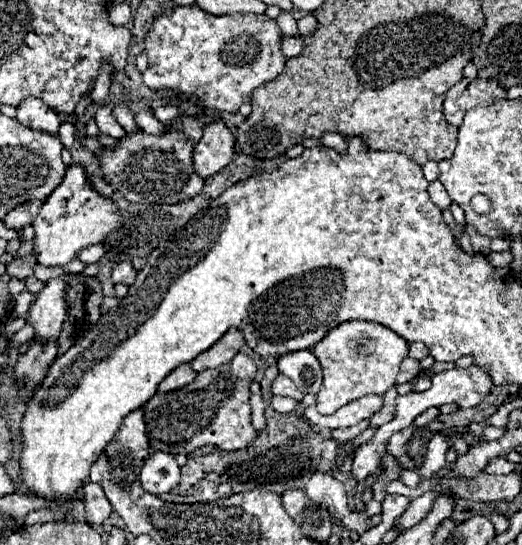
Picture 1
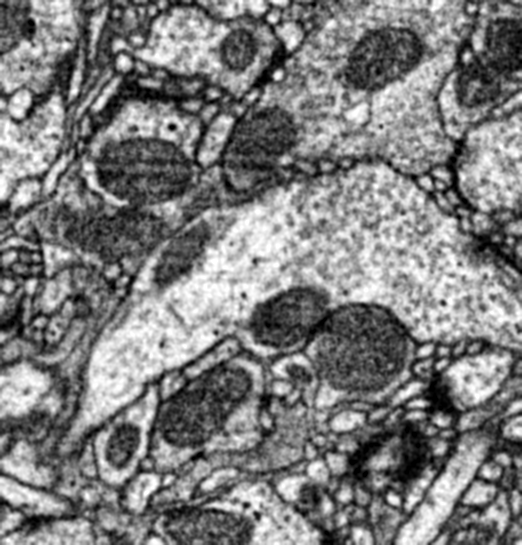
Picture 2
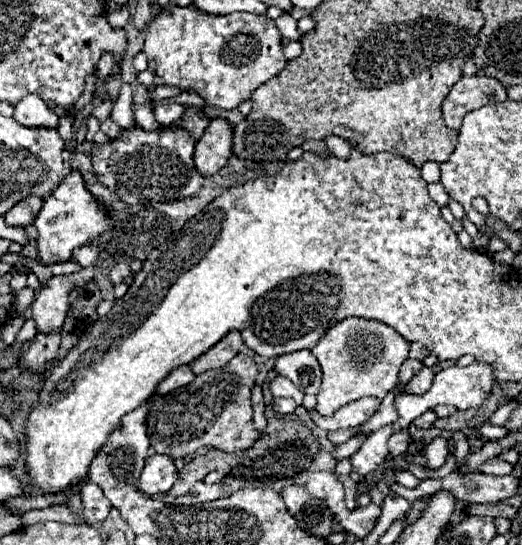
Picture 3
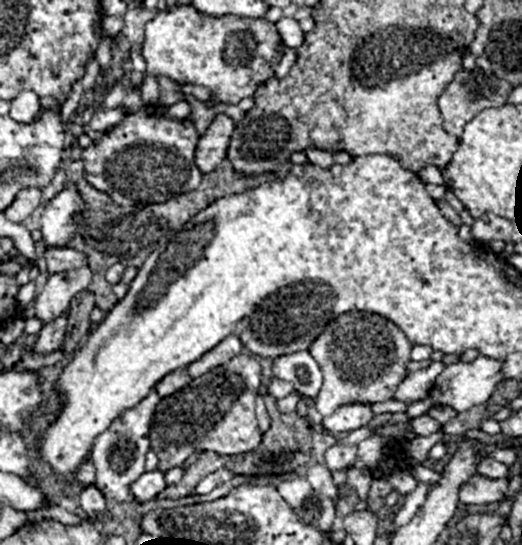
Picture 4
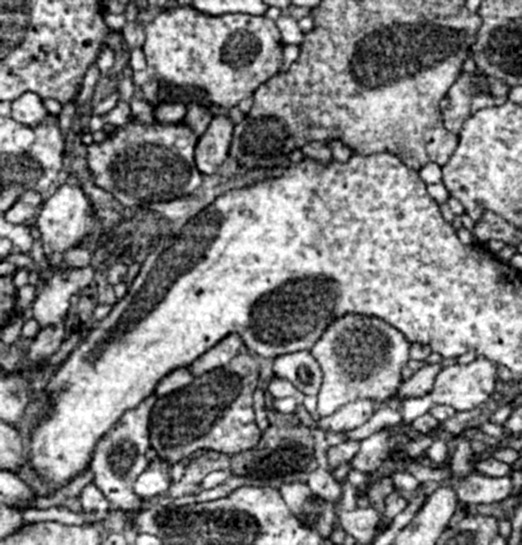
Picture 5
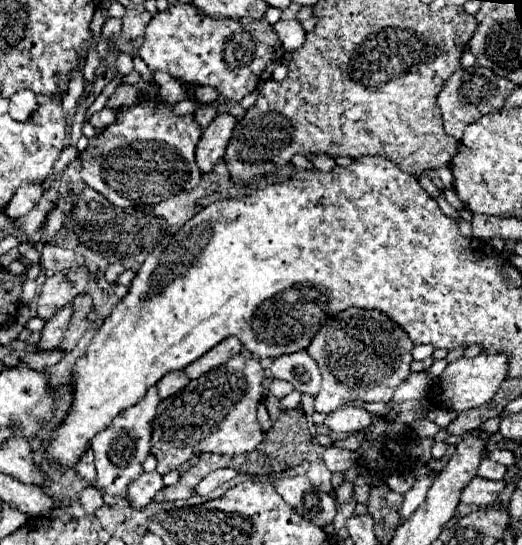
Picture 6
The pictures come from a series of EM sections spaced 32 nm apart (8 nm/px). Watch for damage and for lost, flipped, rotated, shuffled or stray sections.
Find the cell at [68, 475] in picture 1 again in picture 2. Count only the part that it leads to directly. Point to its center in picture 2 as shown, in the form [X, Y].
[269, 271]

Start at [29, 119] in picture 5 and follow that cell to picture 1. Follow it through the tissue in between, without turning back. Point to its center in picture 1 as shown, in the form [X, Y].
[33, 111]

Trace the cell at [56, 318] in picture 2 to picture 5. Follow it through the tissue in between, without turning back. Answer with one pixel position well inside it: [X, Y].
[47, 344]

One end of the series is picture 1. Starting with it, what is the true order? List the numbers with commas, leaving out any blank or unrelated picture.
1, 3, 5, 4, 6, 2

